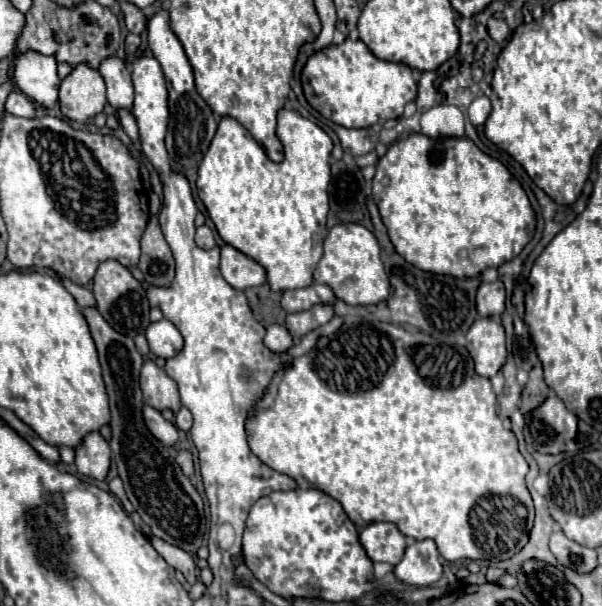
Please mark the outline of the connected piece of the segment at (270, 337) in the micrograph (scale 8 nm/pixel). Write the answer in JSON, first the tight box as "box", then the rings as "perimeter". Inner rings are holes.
{"box":[264,324,294,352],"perimeter":[[[272,324],[266,332],[266,338],[264,338],[264,344],[272,350],[272,352],[284,352],[288,350],[292,344],[294,344],[294,338],[290,336],[288,328],[282,326],[282,324]]]}

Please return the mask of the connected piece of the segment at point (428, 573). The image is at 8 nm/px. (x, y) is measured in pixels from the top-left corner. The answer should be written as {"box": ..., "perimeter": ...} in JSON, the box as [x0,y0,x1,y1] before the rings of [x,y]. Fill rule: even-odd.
{"box":[396,540,442,586],"perimeter":[[[432,540],[412,542],[402,562],[396,566],[396,578],[414,586],[432,586],[442,576],[440,554]]]}

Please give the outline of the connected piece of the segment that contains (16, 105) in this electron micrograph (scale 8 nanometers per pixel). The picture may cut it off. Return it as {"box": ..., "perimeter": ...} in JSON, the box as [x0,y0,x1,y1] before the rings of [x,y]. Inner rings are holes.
{"box":[6,92,36,118],"perimeter":[[[10,92],[8,100],[6,100],[6,112],[22,116],[22,118],[34,118],[36,116],[36,106],[22,92]]]}

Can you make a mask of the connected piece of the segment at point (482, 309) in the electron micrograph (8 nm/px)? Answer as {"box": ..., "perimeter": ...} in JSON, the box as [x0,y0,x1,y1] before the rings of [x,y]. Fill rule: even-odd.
{"box":[476,280,504,316],"perimeter":[[[500,280],[490,284],[480,284],[476,292],[478,316],[500,316],[504,312],[504,284]]]}

